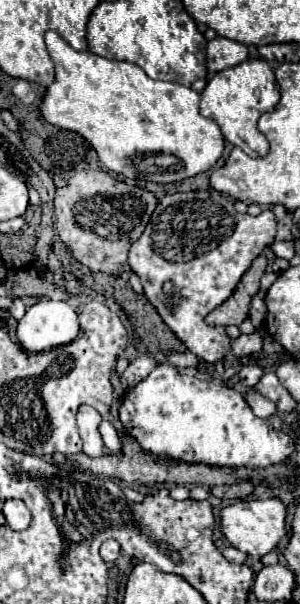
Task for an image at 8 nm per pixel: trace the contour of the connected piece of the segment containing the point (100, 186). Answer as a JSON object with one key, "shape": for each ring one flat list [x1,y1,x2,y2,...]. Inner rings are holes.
{"shape":[[80,171,68,179,66,187,56,191,54,227,76,261,90,271,118,275,126,265,130,245,142,235,156,203,152,193,118,181,106,171]]}

